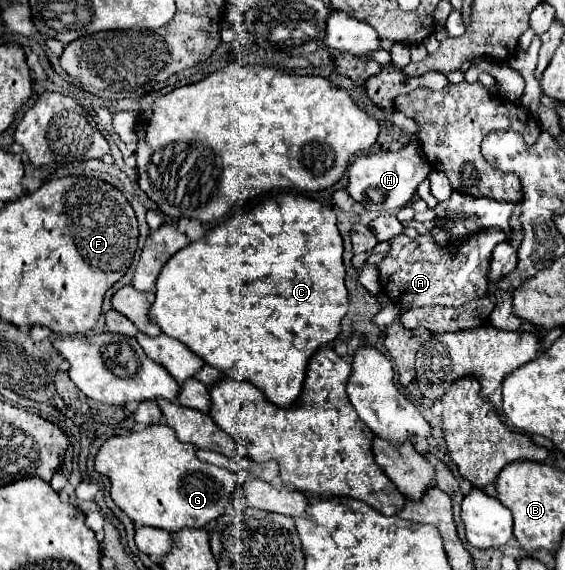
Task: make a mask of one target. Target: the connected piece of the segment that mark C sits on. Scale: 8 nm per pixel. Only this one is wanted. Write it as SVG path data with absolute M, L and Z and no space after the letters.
M280 193L264 199L256 209L230 217L210 229L204 239L180 249L158 275L150 321L226 377L250 381L276 407L290 407L302 391L304 369L312 353L340 333L340 321L348 309L344 275L342 237L334 211L304 194Z

